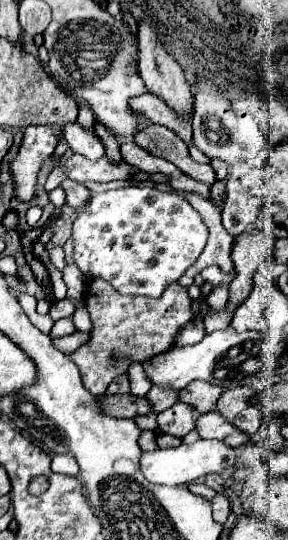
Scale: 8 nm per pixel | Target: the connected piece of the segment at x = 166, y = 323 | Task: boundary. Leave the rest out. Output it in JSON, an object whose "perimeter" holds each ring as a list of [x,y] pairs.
{"perimeter":[[[91,279],[87,283],[87,309],[91,313],[91,341],[69,355],[81,371],[83,385],[97,397],[105,395],[109,383],[129,369],[131,361],[147,361],[159,353],[165,353],[181,327],[193,319],[191,297],[187,287],[173,283],[165,289],[163,297],[133,297],[121,295],[109,287],[103,279]]]}

